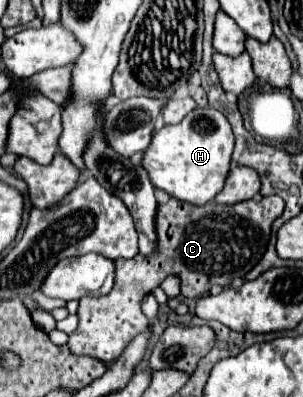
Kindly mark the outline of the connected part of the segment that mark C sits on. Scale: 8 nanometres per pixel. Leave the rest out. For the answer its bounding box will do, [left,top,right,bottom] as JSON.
[68,196,284,362]

